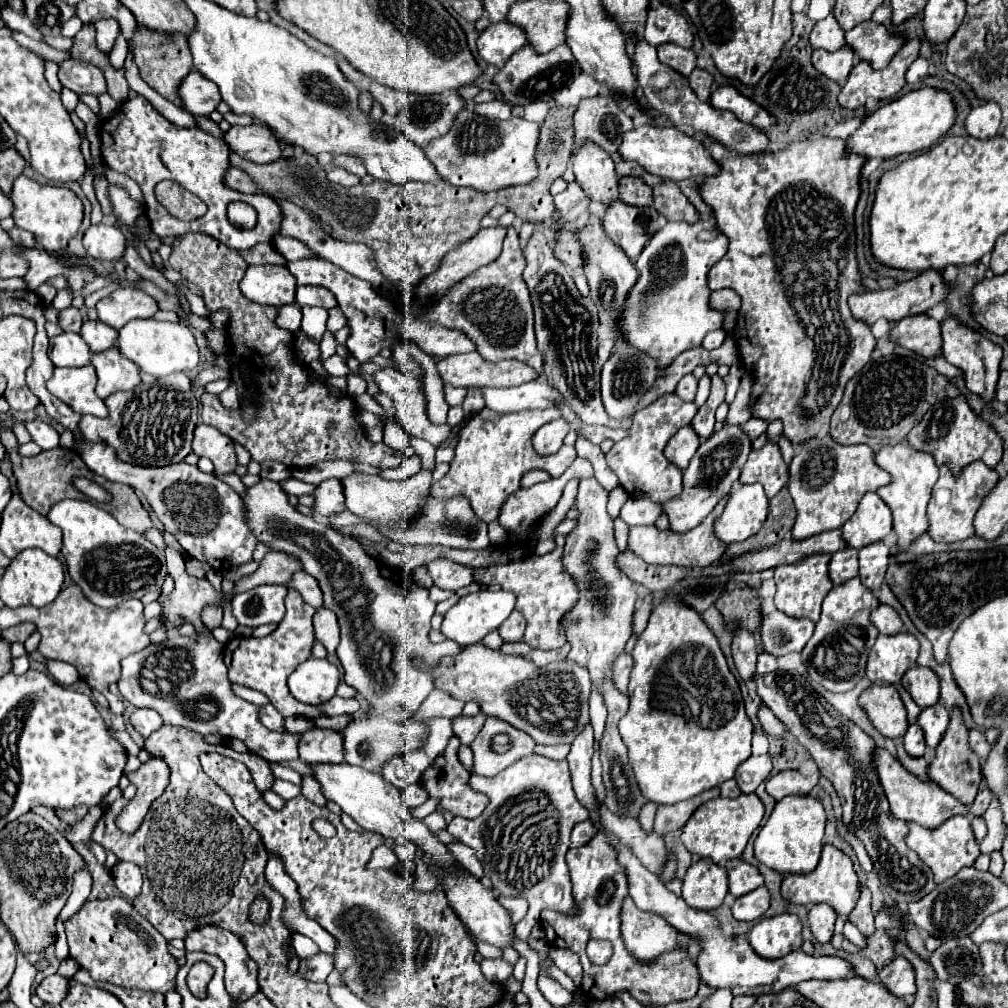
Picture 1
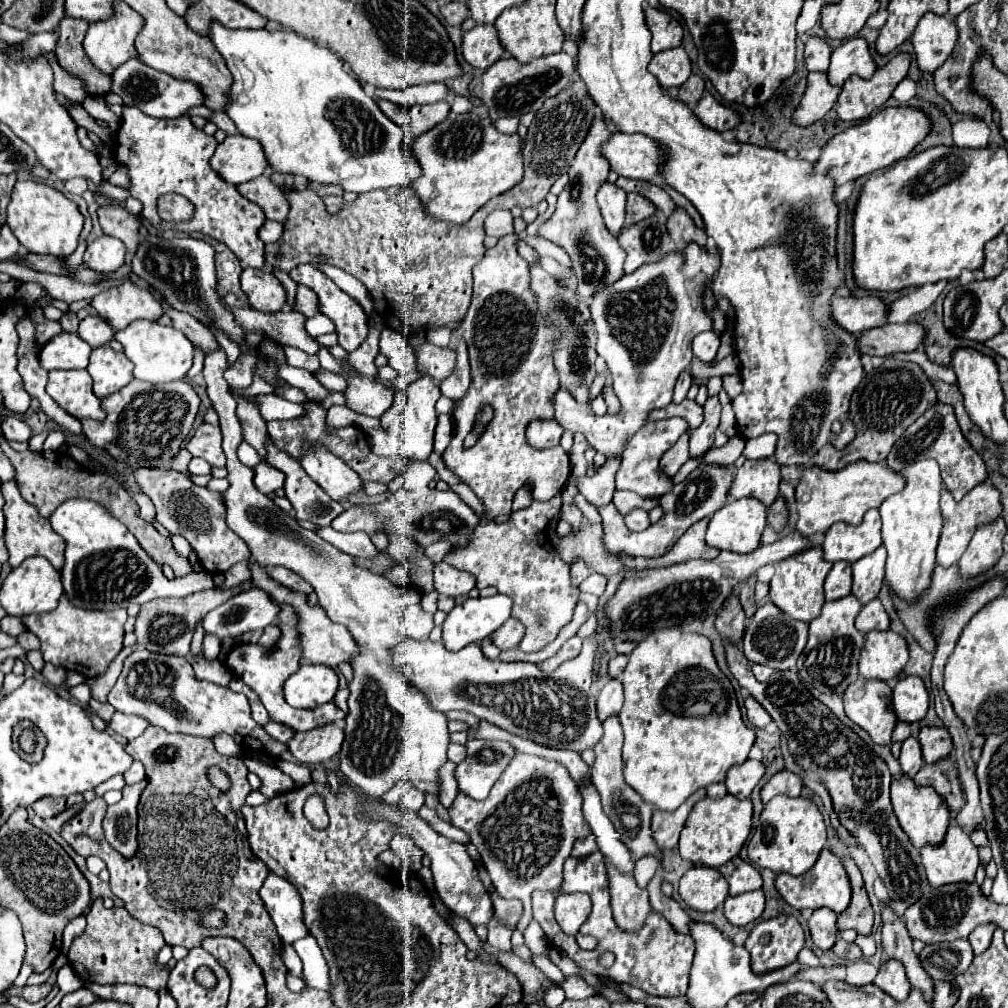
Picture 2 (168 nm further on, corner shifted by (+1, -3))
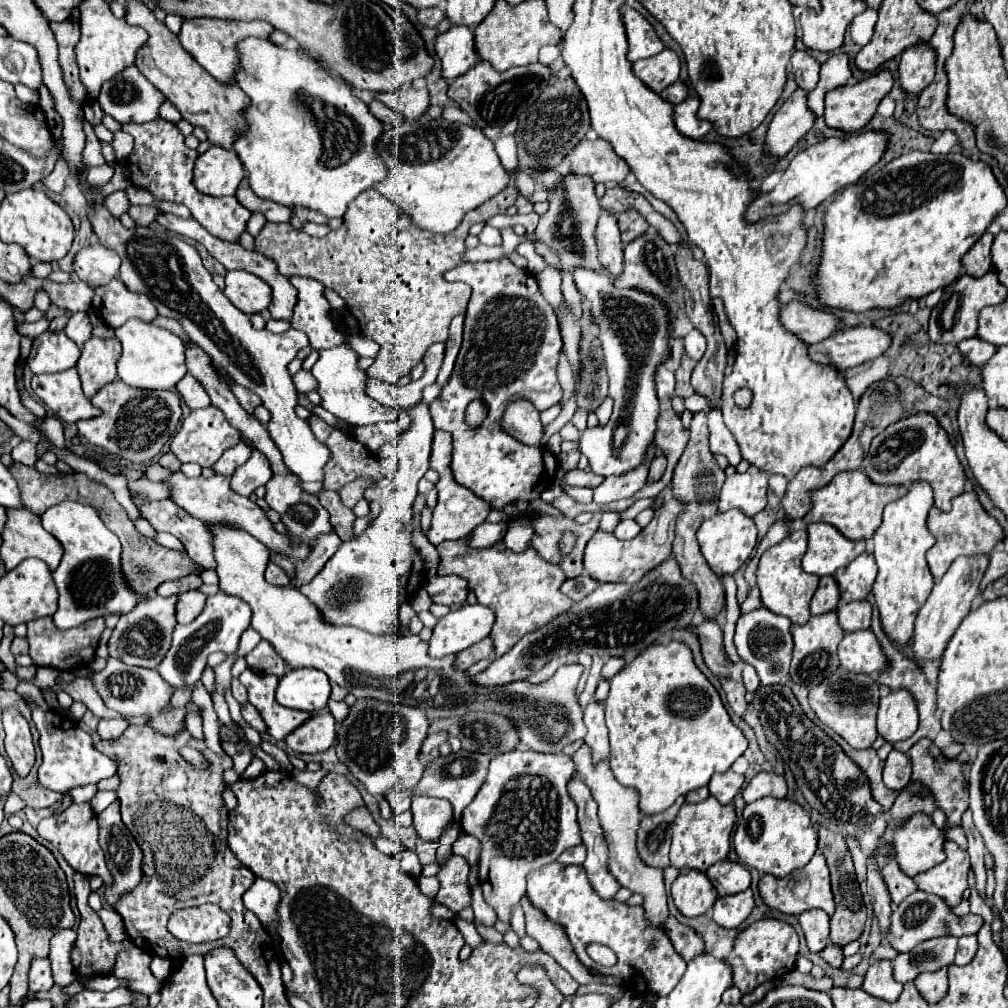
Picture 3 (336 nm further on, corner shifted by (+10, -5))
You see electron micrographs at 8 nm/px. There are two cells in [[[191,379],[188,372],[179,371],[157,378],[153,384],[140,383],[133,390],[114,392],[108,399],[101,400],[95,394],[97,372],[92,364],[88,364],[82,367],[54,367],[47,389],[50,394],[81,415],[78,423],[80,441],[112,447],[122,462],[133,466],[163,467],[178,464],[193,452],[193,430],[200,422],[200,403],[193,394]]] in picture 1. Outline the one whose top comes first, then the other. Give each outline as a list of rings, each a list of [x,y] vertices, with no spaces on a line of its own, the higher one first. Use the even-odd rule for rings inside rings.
[[[92,364],[82,367],[54,367],[53,375],[47,382],[50,394],[59,398],[79,415],[91,414],[106,418],[106,400],[95,394],[97,372]]]
[[[179,371],[157,378],[150,385],[140,383],[133,390],[114,392],[106,399],[109,410],[106,418],[98,418],[91,414],[81,415],[78,423],[80,441],[112,447],[122,462],[133,466],[163,467],[182,462],[193,452],[193,430],[200,422],[200,403],[193,394],[191,379],[188,372]]]

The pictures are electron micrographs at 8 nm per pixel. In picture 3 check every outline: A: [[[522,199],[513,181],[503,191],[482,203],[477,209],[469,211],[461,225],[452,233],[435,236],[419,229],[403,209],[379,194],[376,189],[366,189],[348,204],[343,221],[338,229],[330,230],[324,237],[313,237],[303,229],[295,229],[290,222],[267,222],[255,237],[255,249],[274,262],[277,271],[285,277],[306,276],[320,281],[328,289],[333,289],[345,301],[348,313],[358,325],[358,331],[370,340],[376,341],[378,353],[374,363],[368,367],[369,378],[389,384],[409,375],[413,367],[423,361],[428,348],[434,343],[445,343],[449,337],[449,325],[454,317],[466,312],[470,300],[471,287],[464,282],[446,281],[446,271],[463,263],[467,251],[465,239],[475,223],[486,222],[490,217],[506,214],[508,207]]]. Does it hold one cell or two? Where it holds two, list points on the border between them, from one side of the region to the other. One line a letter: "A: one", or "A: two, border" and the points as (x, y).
A: one

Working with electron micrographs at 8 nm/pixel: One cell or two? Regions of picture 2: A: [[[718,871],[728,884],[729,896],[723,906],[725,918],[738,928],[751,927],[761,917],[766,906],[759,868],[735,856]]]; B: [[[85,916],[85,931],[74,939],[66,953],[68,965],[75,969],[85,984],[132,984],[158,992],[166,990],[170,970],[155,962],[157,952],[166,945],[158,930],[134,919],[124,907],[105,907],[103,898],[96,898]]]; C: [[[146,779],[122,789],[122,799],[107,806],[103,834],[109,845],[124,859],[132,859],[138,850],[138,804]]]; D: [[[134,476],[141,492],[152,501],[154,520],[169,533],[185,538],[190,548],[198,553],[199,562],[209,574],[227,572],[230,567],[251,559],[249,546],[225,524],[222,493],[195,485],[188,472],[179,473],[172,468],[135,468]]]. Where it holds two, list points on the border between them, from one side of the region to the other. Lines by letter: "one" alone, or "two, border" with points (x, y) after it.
A: two, border (761, 889), (756, 888), (741, 892), (735, 896), (729, 896)
B: one
C: one
D: one

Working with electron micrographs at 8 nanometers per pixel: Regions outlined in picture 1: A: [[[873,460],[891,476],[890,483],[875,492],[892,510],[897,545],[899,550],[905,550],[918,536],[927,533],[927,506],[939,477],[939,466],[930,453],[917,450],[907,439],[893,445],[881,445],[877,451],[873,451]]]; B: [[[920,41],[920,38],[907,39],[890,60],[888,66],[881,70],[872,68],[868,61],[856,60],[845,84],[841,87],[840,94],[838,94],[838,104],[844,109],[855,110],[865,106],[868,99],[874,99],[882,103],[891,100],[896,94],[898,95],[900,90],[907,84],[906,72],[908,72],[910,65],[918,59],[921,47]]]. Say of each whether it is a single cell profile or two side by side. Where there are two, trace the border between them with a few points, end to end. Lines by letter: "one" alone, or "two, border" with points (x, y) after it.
A: one
B: one

